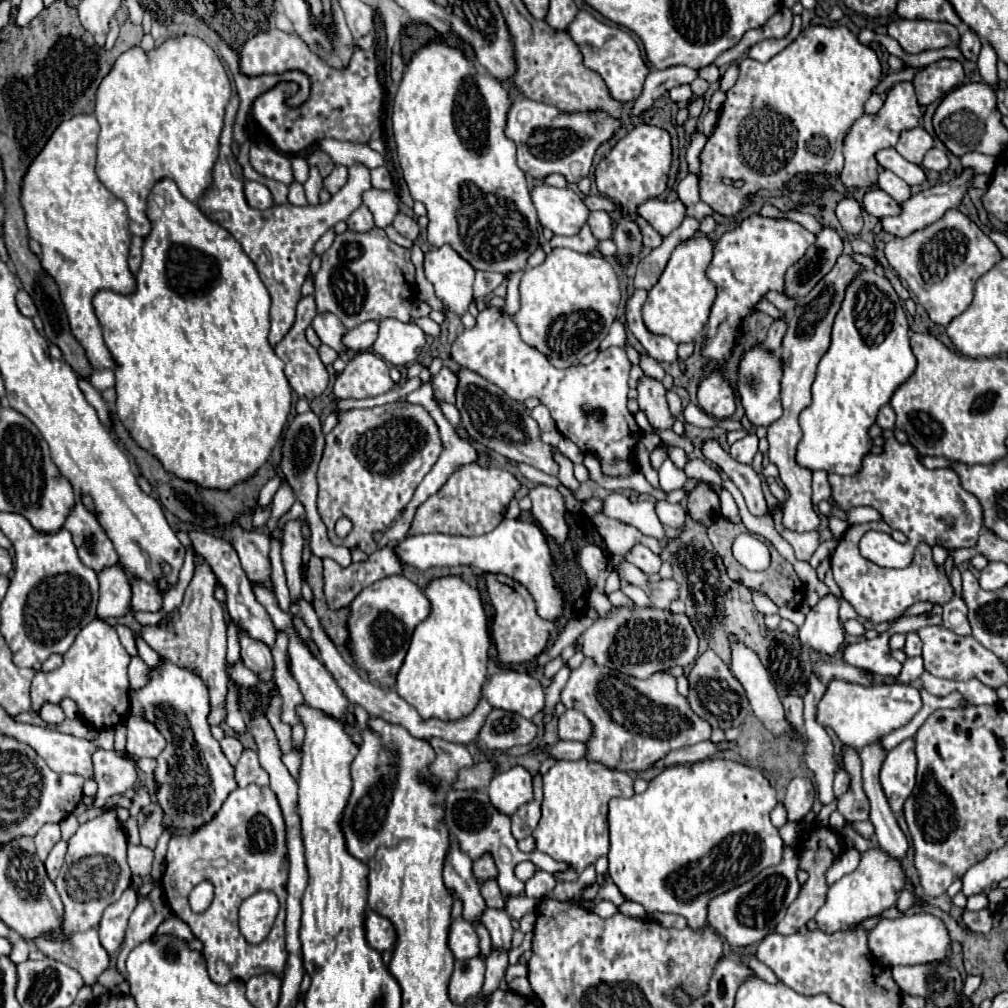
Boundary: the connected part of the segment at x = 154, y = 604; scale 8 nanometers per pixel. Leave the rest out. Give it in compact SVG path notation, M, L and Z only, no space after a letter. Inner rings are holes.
M132 579L132 611L158 611L162 605L162 595L142 579Z

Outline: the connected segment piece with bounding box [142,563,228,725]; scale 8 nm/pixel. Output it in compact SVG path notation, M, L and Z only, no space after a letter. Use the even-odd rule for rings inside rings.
M200 563L194 567L194 577L184 593L184 601L178 611L166 621L158 625L144 625L142 637L144 641L164 659L178 659L180 667L194 669L210 691L212 711L208 715L210 725L220 725L226 717L224 699L228 691L228 675L226 675L226 619L224 605L214 597L218 579L208 563Z

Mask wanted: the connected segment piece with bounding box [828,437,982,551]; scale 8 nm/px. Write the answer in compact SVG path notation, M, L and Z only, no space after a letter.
M894 437L884 443L882 453L868 453L862 461L860 473L836 475L830 473L832 501L838 509L848 511L850 507L872 507L882 519L908 537L910 545L926 543L930 547L942 545L946 551L972 549L982 529L982 513L960 513L960 477L956 471L926 469L910 443L898 443Z

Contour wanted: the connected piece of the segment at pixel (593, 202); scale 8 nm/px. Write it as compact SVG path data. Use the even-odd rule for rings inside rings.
M588 195L588 197L584 197L584 205L586 205L590 211L594 211L594 209L604 209L604 211L616 209L616 205L614 205L610 199L602 197L602 195Z

